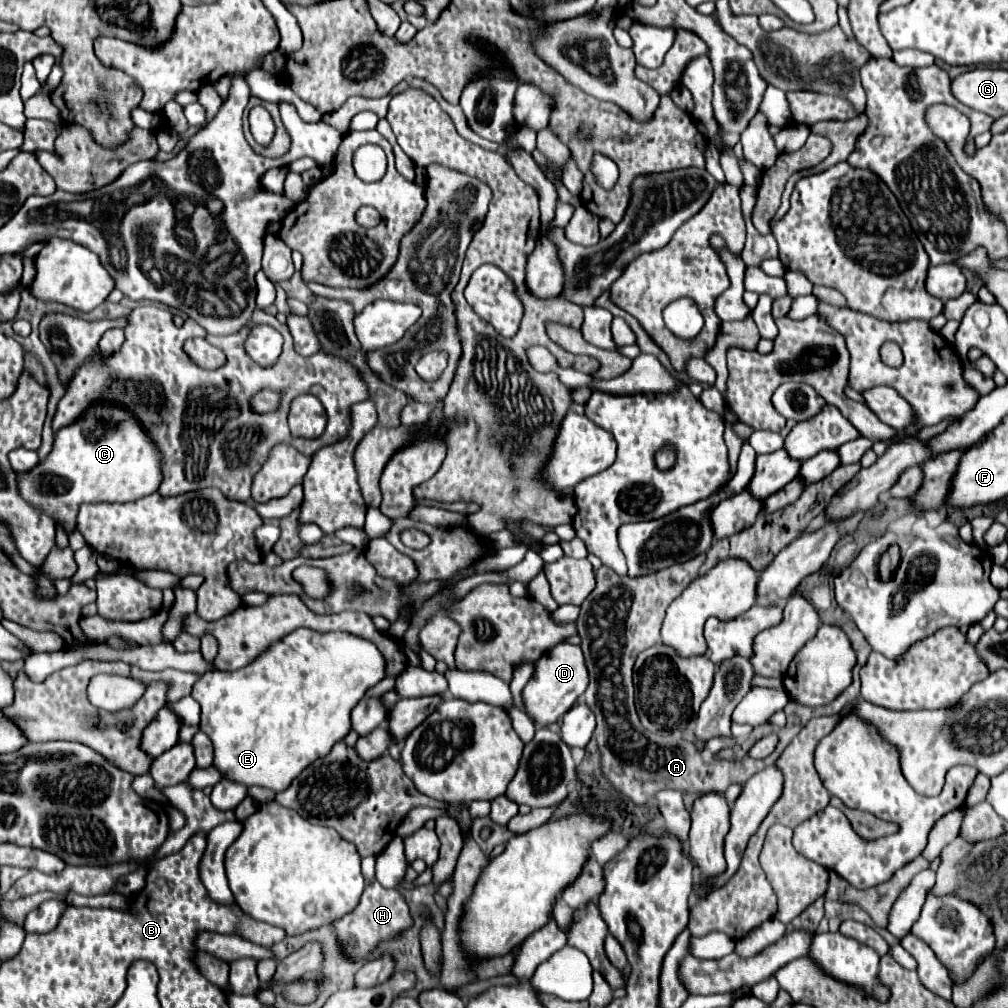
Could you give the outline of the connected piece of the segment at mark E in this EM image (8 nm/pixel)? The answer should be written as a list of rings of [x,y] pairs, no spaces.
[[[296,629],[244,669],[210,671],[208,675],[202,675],[194,685],[192,697],[202,707],[200,729],[212,739],[214,765],[224,775],[210,795],[216,809],[234,809],[252,785],[262,785],[276,793],[284,791],[308,765],[328,755],[334,743],[348,735],[352,729],[350,711],[366,691],[384,677],[386,659],[372,641],[344,631],[318,633],[312,629]]]

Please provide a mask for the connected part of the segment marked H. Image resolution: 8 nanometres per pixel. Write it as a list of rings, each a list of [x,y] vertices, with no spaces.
[[[374,881],[364,889],[358,907],[336,921],[336,933],[344,945],[346,955],[352,957],[354,961],[360,961],[360,959],[366,959],[368,953],[380,941],[398,937],[410,925],[412,925],[412,917],[408,913],[408,905],[406,905],[404,897],[396,889],[386,889],[378,881]]]

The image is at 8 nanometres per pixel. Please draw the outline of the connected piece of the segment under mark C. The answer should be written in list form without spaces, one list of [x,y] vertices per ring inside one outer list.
[[[96,401],[68,427],[58,429],[52,453],[32,471],[18,475],[20,493],[52,519],[62,521],[70,533],[76,527],[80,503],[128,503],[152,495],[162,483],[162,453],[140,427],[128,407]]]

